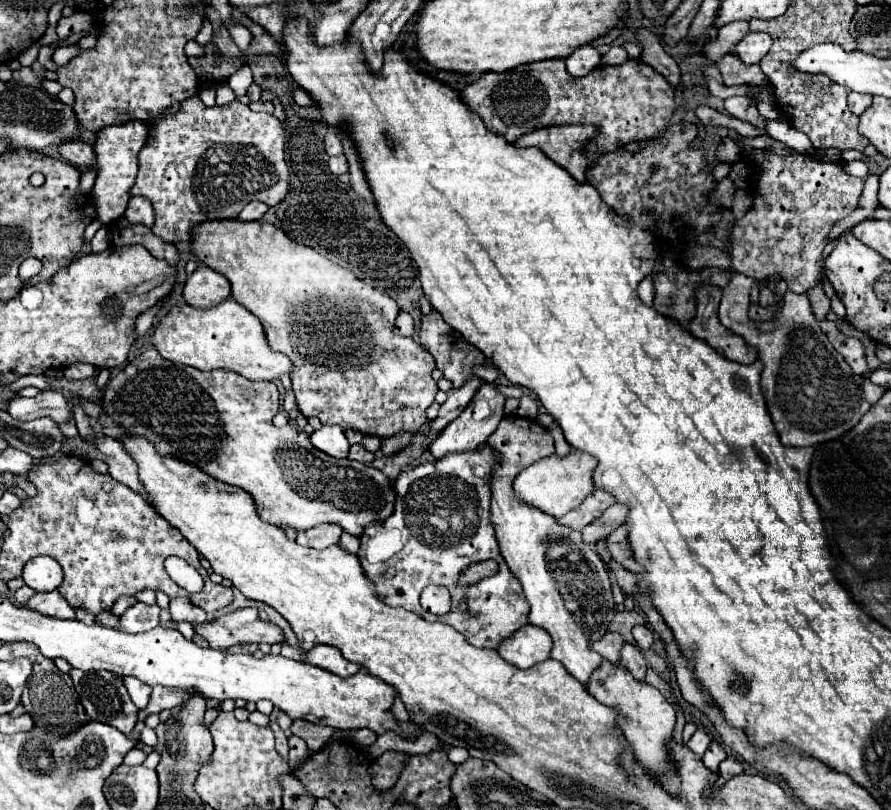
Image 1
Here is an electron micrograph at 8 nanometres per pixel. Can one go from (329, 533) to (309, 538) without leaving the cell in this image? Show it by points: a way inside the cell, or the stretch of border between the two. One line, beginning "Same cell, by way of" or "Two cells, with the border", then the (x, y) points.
Same cell, by way of (318, 532)

